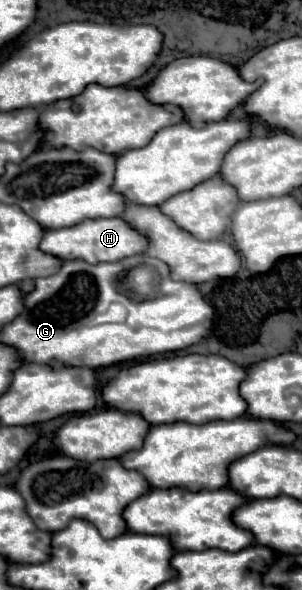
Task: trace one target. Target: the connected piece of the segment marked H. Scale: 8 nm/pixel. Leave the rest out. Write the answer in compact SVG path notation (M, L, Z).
M97 218L97 220L87 220L87 222L81 222L79 226L71 226L63 230L47 230L43 234L39 250L59 260L83 260L83 262L99 264L99 262L119 262L123 258L141 254L145 246L147 246L145 238L139 236L121 218Z

